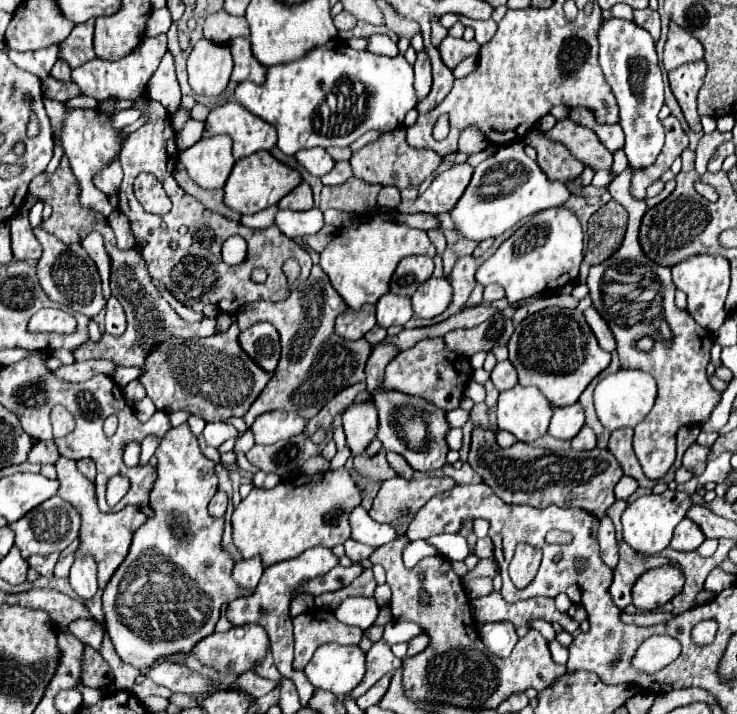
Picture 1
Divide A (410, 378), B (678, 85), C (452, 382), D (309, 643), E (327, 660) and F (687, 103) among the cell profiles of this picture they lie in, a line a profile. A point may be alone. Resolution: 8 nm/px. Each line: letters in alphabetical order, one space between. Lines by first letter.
A C
B F
D
E

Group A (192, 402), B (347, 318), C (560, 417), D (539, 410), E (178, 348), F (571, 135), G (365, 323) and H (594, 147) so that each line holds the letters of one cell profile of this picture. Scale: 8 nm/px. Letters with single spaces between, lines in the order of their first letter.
A E
B G
C
D
F H

